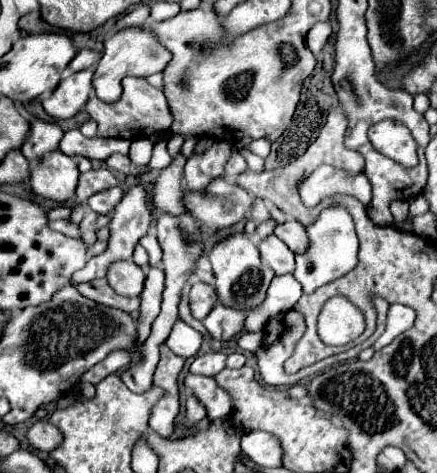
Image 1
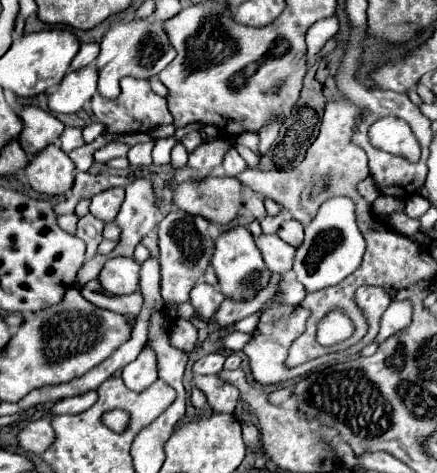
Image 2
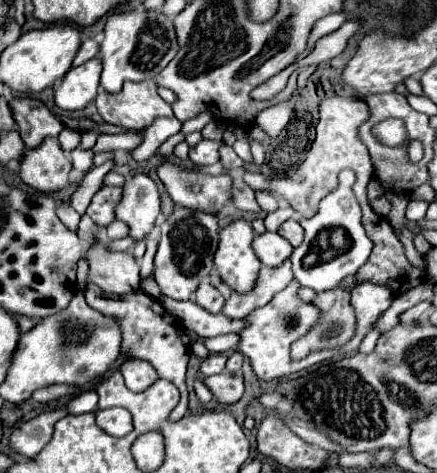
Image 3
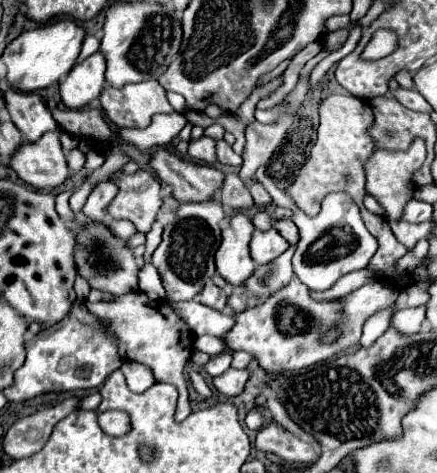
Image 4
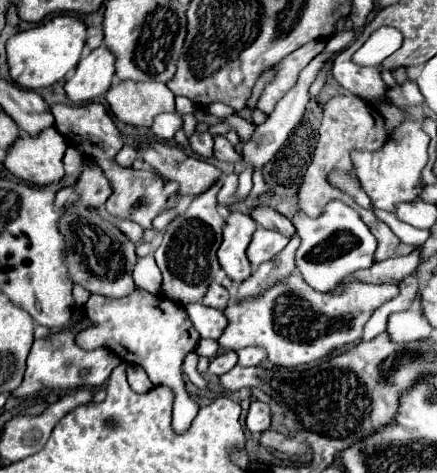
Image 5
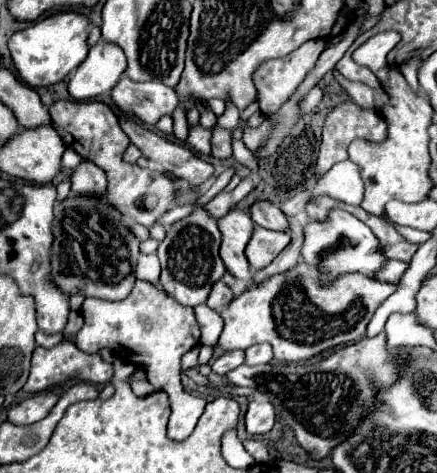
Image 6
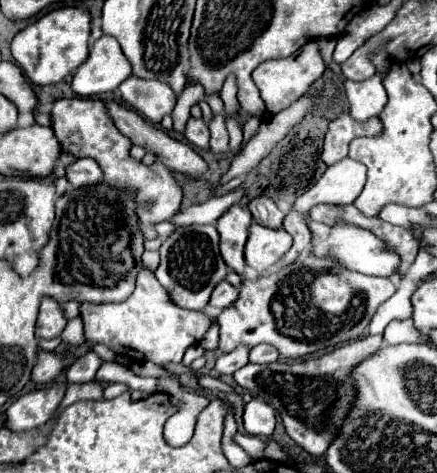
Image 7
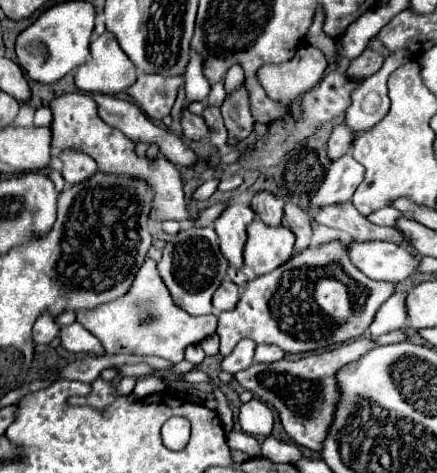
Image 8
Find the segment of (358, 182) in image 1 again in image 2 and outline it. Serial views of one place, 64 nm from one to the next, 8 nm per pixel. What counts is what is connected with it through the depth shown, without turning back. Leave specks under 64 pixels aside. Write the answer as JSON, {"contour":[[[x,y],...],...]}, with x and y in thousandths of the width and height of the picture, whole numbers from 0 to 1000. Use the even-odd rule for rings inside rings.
{"contour":[[[842,372],[833,385],[824,385],[824,410],[851,431],[865,414],[870,414],[870,406],[865,406],[865,397],[860,397],[860,389],[856,389],[856,381]]]}

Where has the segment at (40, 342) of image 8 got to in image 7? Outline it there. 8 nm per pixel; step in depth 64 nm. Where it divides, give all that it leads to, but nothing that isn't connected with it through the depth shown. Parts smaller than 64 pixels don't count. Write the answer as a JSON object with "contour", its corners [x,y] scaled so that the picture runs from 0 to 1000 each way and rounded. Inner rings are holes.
{"contour":[[[101,630],[82,681],[82,715],[119,719],[142,706],[146,689],[151,689],[151,672],[142,664],[137,643],[128,643],[128,634],[119,630]]]}

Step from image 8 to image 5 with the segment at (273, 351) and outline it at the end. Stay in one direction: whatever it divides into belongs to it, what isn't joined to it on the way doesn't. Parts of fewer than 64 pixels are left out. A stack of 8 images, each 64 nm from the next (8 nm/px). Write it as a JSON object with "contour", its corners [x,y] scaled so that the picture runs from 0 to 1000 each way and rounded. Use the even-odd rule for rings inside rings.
{"contour":[[[572,732],[572,736],[554,736],[545,744],[545,770],[549,774],[590,774],[604,761],[609,761],[609,740],[604,736]]]}

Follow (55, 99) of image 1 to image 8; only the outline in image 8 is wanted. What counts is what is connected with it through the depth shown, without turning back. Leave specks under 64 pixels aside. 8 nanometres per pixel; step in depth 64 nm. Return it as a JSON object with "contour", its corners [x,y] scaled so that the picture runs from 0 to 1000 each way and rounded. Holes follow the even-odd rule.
{"contour":[[[256,68],[206,93],[206,127],[174,148],[174,182],[201,199],[275,199],[311,173],[311,140]]]}

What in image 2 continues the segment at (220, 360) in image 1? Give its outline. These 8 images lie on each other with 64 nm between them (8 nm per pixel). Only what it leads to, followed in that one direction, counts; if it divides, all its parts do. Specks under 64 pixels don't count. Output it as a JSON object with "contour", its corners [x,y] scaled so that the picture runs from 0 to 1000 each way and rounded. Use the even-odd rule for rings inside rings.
{"contour":[[[494,744],[494,748],[476,748],[467,757],[458,757],[449,770],[444,770],[444,791],[503,791],[508,786],[508,774],[513,774],[513,761],[517,753]]]}

